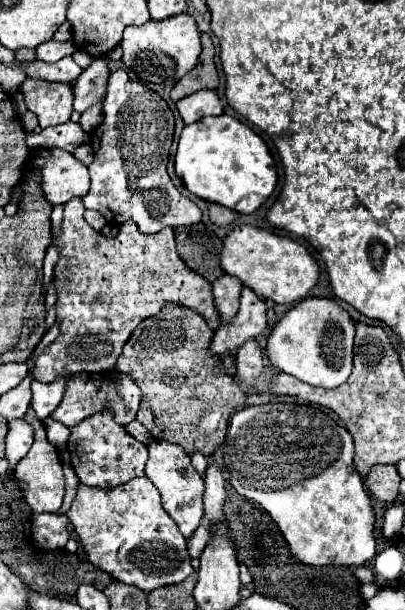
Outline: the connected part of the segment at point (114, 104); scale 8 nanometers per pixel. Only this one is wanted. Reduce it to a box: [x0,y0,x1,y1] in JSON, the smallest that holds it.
[82,70,202,234]

